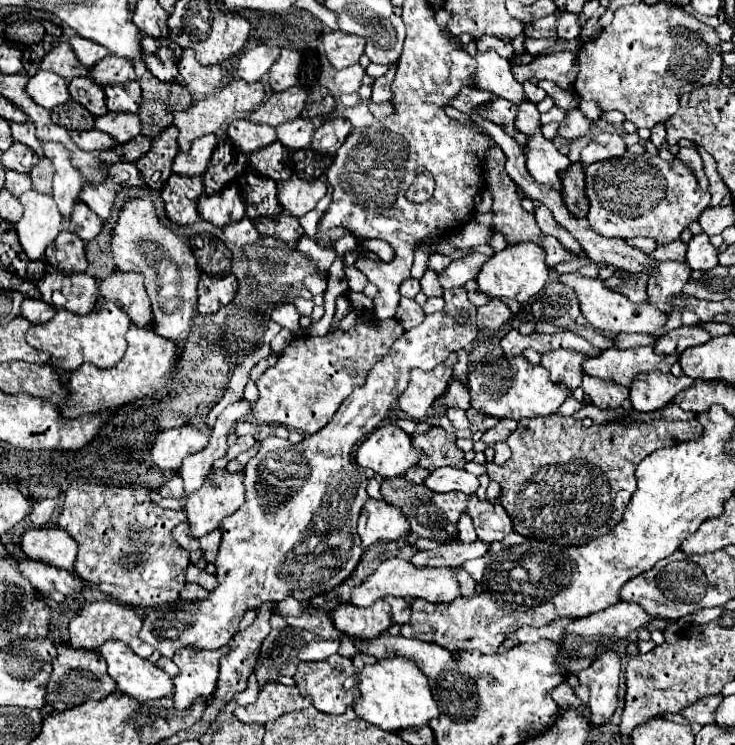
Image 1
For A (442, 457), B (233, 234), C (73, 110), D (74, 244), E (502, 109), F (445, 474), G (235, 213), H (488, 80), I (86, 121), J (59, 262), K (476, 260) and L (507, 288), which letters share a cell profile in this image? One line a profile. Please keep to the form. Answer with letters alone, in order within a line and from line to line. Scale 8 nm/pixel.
A
B
C I
D J
E
F
G
H
K
L

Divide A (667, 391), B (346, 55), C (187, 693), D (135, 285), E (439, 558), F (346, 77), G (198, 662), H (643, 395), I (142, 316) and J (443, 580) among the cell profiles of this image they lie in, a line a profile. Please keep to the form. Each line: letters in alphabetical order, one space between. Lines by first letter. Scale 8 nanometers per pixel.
A H
B
C G
D I
E
F
J

